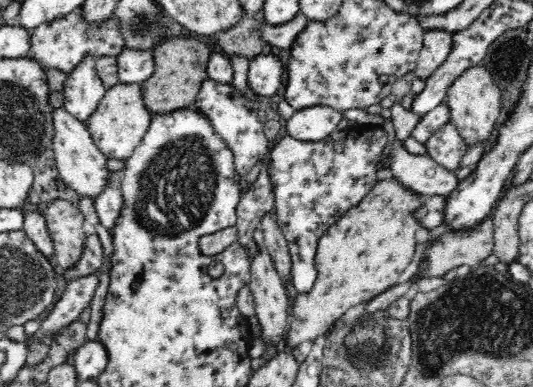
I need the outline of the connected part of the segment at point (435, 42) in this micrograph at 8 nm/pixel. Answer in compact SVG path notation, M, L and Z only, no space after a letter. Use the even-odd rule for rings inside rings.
M440 28L426 30L422 43L414 73L425 80L444 63L451 48L451 33Z

